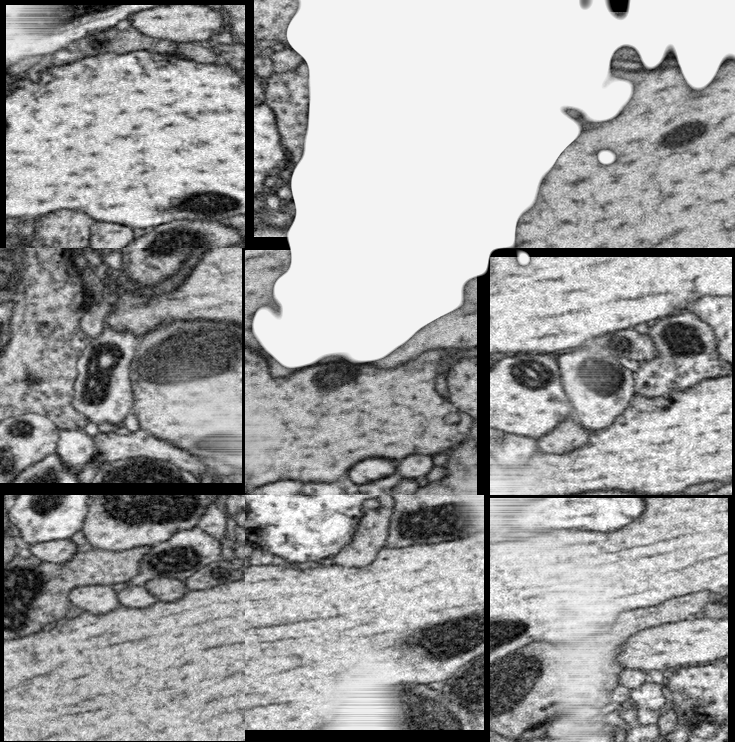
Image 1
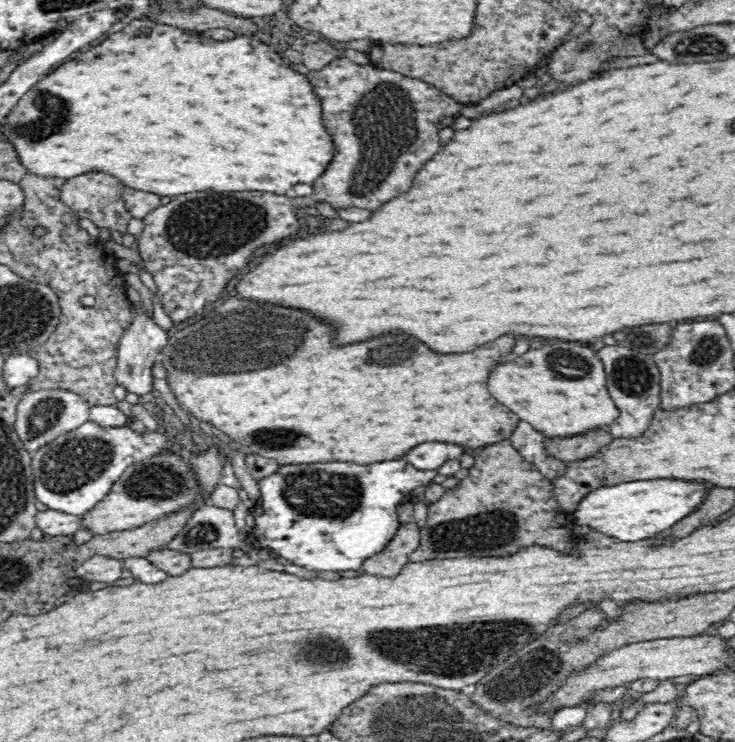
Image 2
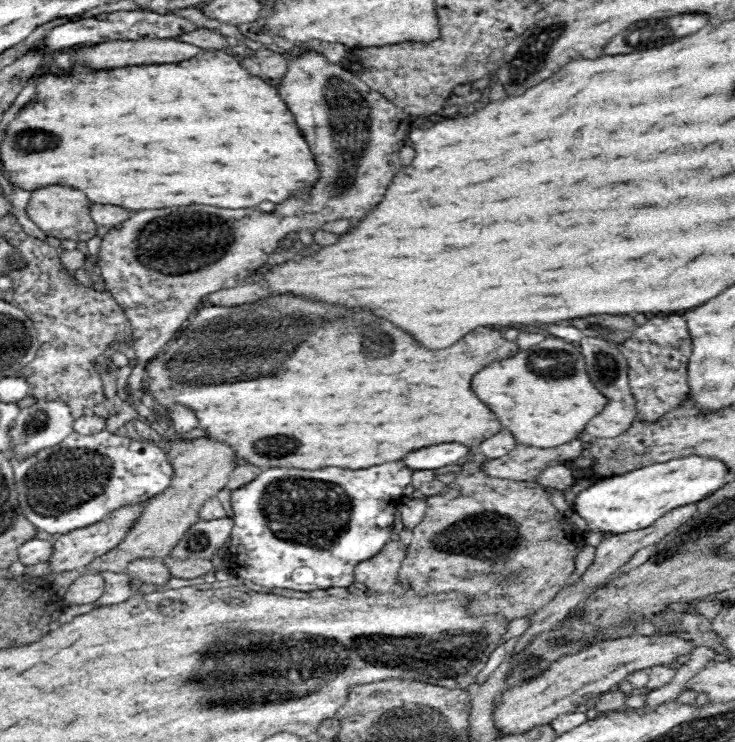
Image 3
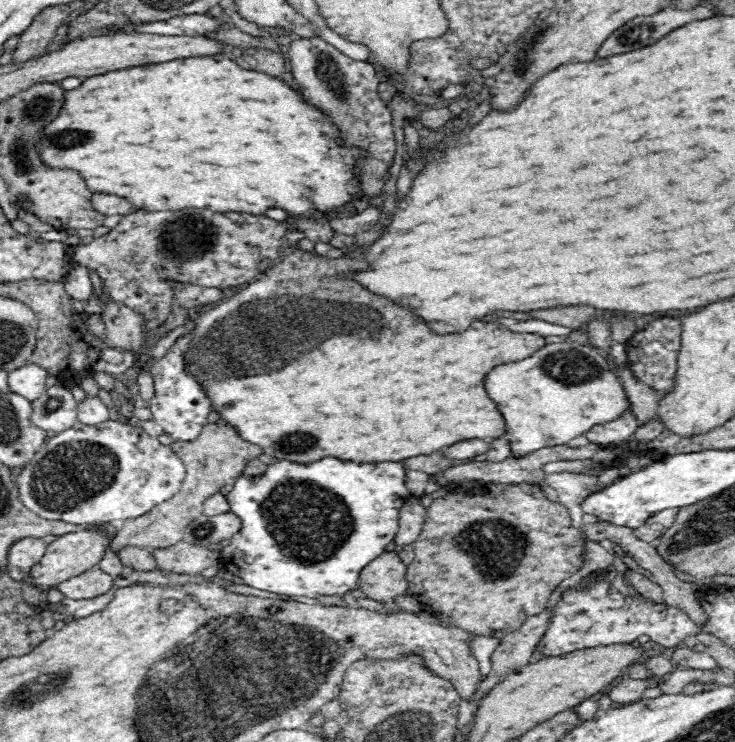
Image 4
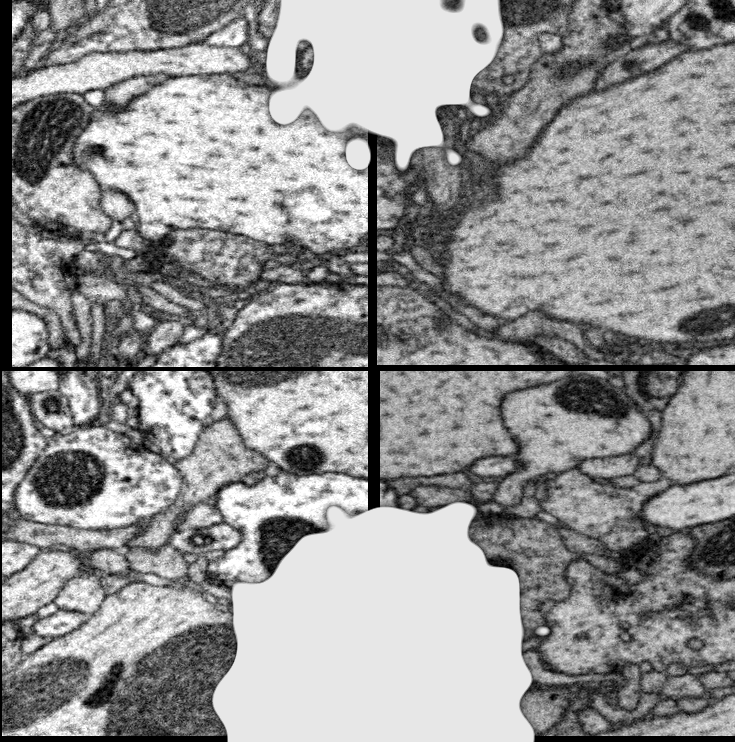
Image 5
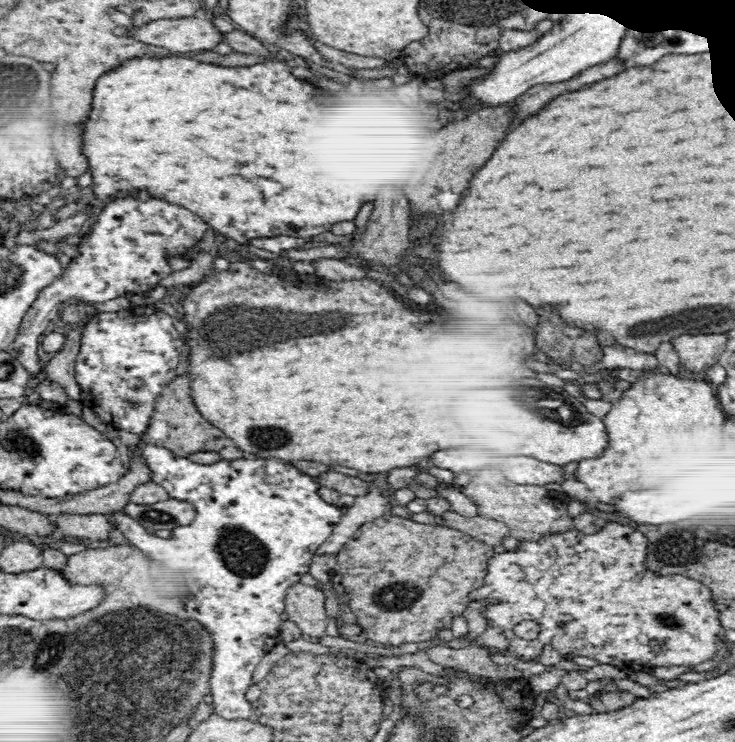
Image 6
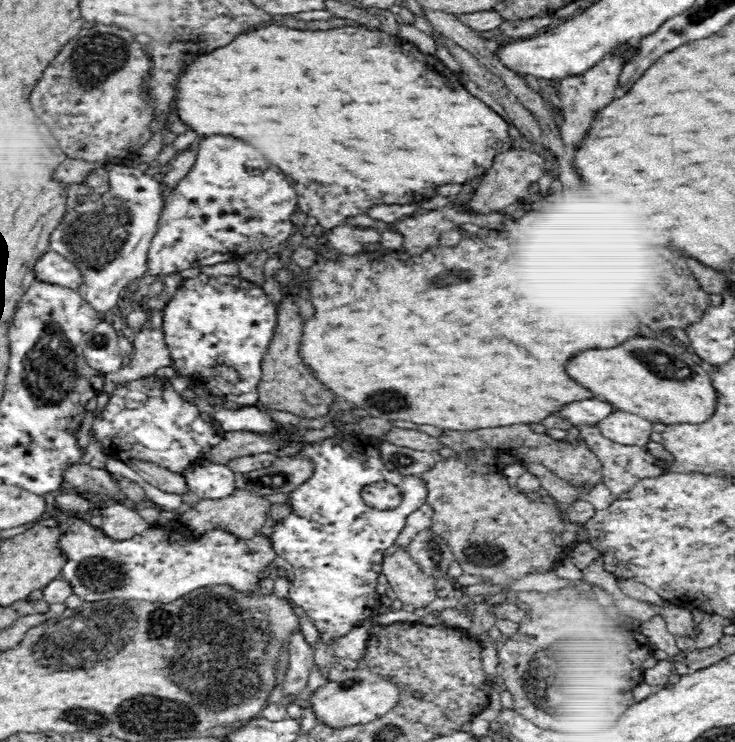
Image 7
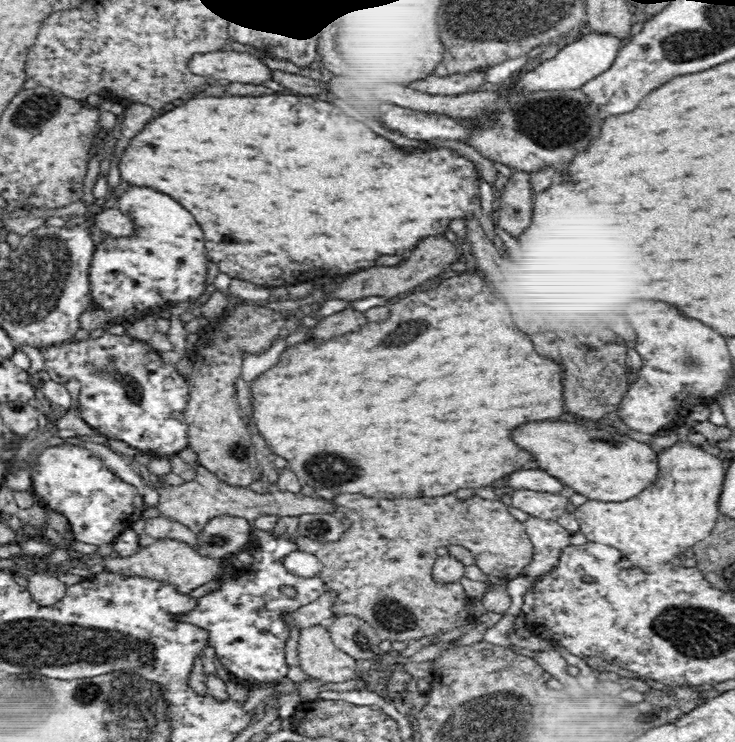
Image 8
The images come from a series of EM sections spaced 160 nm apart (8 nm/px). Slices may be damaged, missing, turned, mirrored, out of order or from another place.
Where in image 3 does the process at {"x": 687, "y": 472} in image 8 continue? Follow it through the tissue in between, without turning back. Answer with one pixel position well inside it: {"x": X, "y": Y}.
{"x": 734, "y": 339}

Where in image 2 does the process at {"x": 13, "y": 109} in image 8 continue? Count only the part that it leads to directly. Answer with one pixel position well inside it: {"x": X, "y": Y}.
{"x": 98, "y": 197}

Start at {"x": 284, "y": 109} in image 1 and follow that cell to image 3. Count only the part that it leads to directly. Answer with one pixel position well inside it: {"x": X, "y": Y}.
{"x": 159, "y": 265}

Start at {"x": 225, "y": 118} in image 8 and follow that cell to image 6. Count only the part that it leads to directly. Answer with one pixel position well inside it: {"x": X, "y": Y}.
{"x": 256, "y": 154}

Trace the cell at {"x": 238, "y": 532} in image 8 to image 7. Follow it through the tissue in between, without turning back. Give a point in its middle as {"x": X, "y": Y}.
{"x": 287, "y": 473}

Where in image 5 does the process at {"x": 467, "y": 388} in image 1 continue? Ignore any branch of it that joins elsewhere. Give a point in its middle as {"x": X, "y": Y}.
{"x": 559, "y": 426}

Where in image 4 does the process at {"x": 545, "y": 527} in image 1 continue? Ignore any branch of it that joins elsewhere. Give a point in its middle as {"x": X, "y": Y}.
{"x": 675, "y": 482}

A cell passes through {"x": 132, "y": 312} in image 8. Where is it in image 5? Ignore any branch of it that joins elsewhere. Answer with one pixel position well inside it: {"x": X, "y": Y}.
{"x": 83, "y": 394}

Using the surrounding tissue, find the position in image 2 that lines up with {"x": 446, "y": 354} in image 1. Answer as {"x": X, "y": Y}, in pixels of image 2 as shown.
{"x": 486, "y": 350}

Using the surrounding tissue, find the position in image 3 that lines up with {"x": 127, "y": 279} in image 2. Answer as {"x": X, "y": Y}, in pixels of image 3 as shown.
{"x": 96, "y": 302}

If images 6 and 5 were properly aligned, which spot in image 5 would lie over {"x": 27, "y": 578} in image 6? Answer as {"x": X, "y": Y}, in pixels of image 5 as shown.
{"x": 91, "y": 604}

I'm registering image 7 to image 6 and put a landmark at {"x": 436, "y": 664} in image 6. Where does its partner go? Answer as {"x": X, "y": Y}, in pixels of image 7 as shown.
{"x": 540, "y": 623}

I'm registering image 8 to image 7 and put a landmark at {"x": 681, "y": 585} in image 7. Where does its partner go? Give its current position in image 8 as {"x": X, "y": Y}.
{"x": 599, "y": 657}

